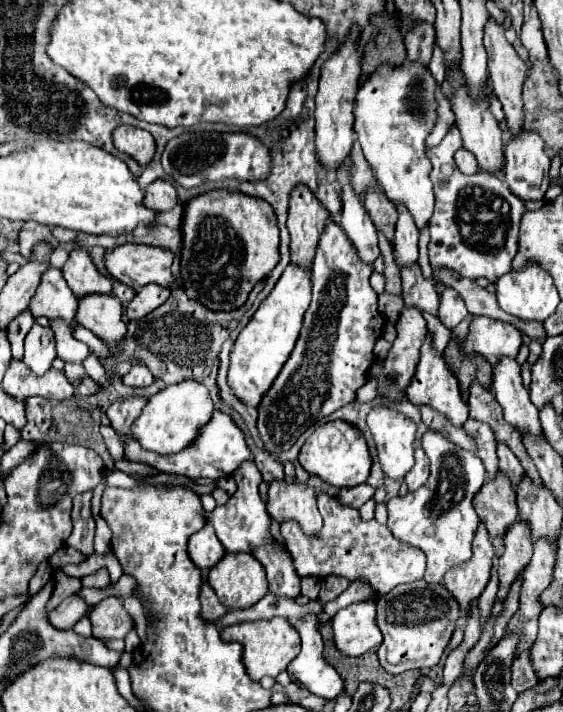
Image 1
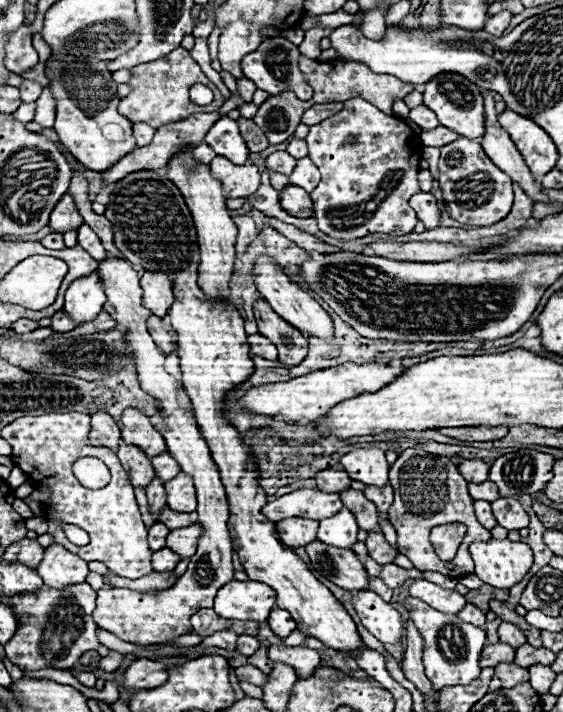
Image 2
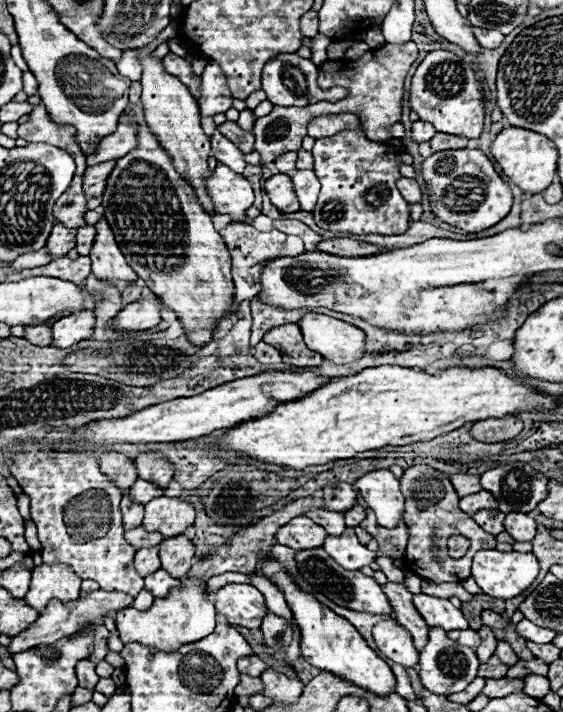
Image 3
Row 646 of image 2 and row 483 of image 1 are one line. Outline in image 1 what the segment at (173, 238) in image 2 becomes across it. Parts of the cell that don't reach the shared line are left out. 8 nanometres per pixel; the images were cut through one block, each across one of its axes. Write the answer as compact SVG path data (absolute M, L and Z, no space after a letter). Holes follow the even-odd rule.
M332 420L316 428L308 436L306 444L302 446L298 460L304 466L304 470L320 476L324 482L338 488L352 488L366 482L372 468L372 456L370 456L366 438L358 428L354 428L344 420Z

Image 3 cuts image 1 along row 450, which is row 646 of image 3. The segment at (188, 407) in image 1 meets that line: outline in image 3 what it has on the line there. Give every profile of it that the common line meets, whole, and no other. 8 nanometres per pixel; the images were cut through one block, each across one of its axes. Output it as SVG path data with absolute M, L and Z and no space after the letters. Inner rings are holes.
M186 578L178 588L168 594L168 598L156 598L148 610L136 610L132 606L116 610L116 630L124 644L140 642L144 646L154 646L158 650L174 650L184 642L196 642L212 634L214 622L214 604L206 590L206 580Z

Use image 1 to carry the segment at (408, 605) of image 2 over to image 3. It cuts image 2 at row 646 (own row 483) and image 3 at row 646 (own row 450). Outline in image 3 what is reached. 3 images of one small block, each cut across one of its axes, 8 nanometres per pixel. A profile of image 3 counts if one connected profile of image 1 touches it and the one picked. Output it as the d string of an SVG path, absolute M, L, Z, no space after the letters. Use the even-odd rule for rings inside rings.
M430 628L430 640L420 652L420 682L426 690L432 690L434 694L454 694L464 690L474 678L476 668L480 666L480 660L476 652L468 646L460 646L458 642L450 640L442 628Z

